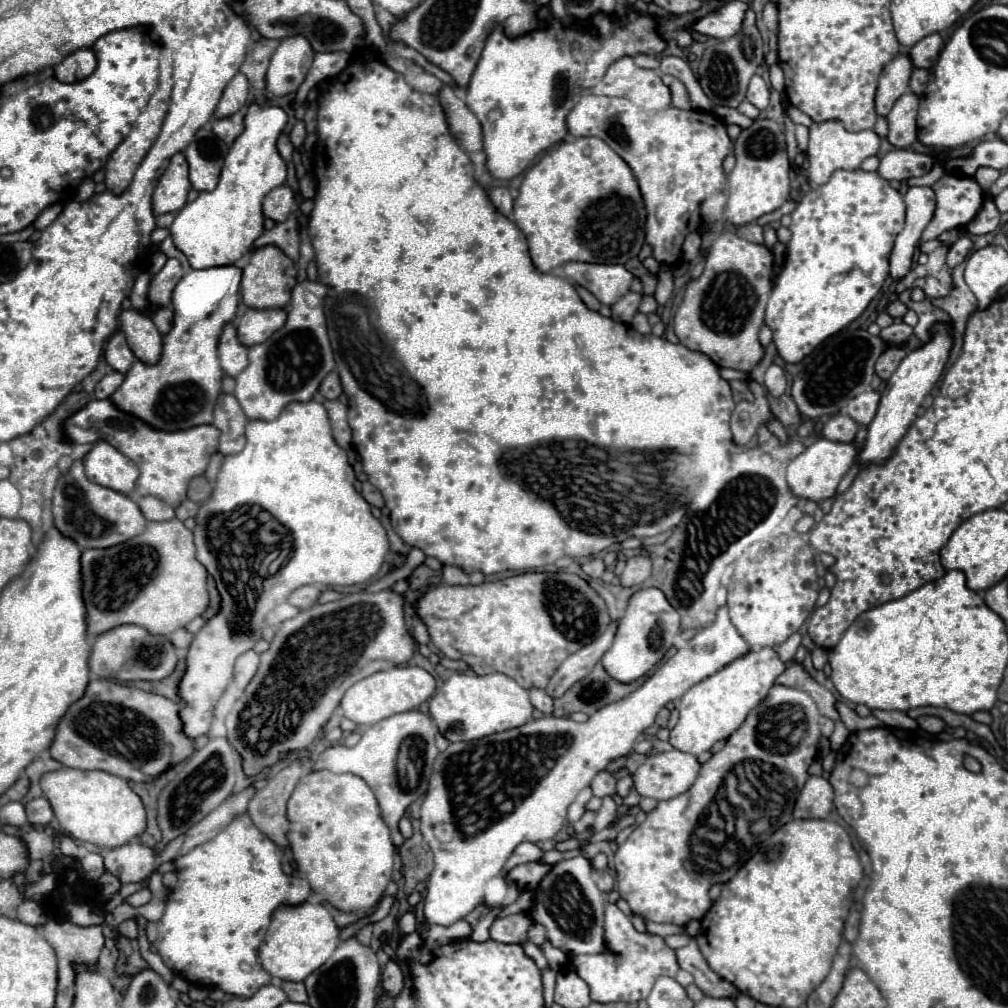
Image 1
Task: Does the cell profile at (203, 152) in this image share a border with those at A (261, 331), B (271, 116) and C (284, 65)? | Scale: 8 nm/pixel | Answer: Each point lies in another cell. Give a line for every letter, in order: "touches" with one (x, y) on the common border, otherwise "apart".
A: apart
B: touches (220, 173)
C: apart

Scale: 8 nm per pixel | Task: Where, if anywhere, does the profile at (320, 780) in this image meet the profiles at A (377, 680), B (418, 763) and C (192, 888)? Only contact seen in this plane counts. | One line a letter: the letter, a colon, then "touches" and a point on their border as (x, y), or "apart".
A: apart
B: touches (371, 790)
C: touches (309, 886)

